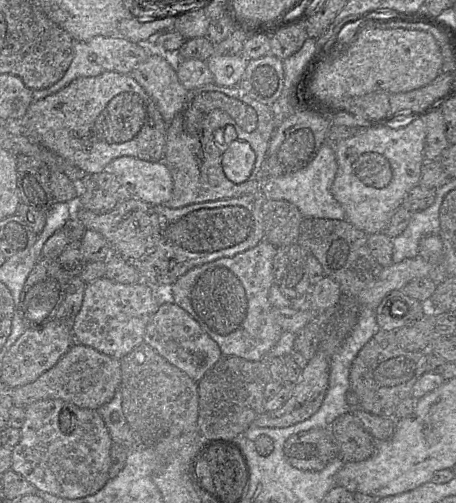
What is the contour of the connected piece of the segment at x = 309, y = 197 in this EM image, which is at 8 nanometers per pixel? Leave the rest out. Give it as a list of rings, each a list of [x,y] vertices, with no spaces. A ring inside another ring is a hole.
[[[323,143],[314,159],[303,169],[272,180],[261,180],[266,200],[286,200],[297,206],[303,217],[345,219],[345,211],[331,193],[337,173],[336,153],[332,143]]]

